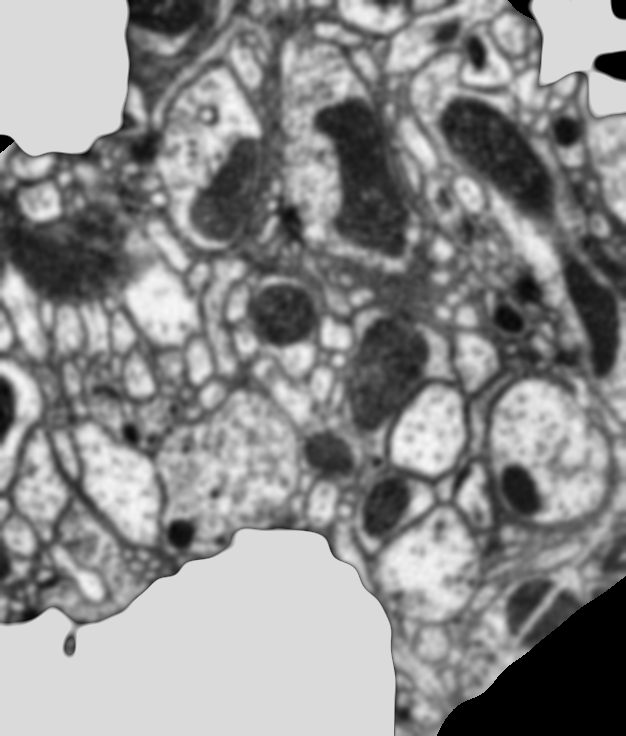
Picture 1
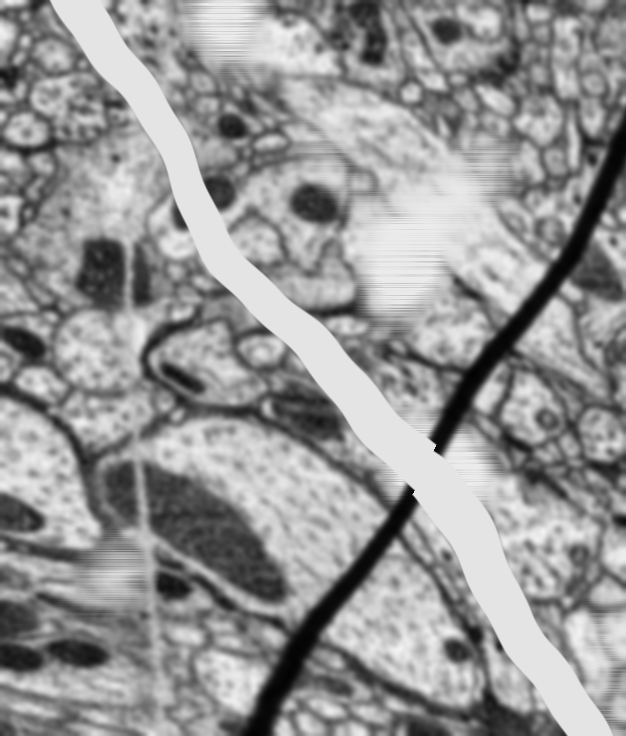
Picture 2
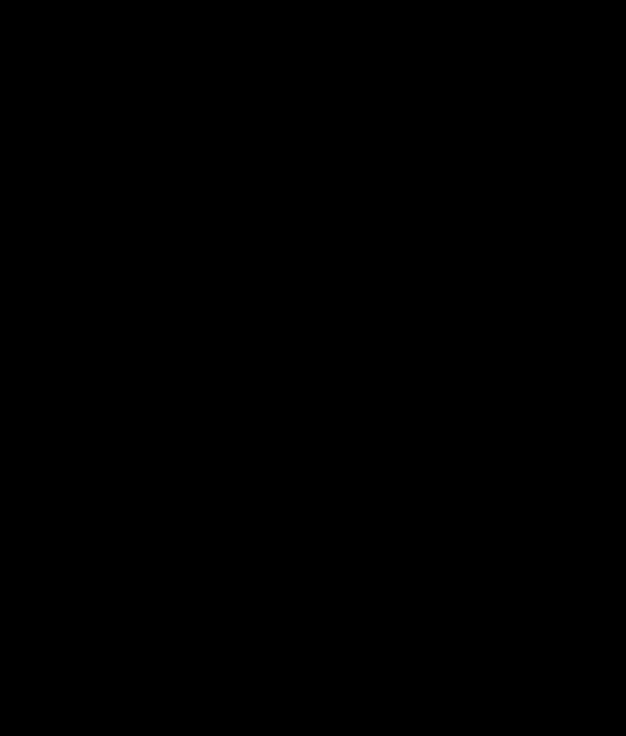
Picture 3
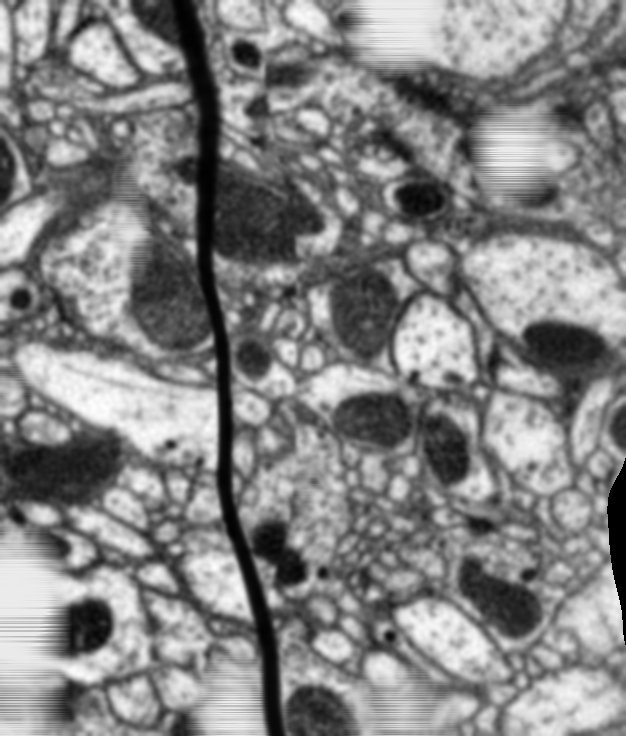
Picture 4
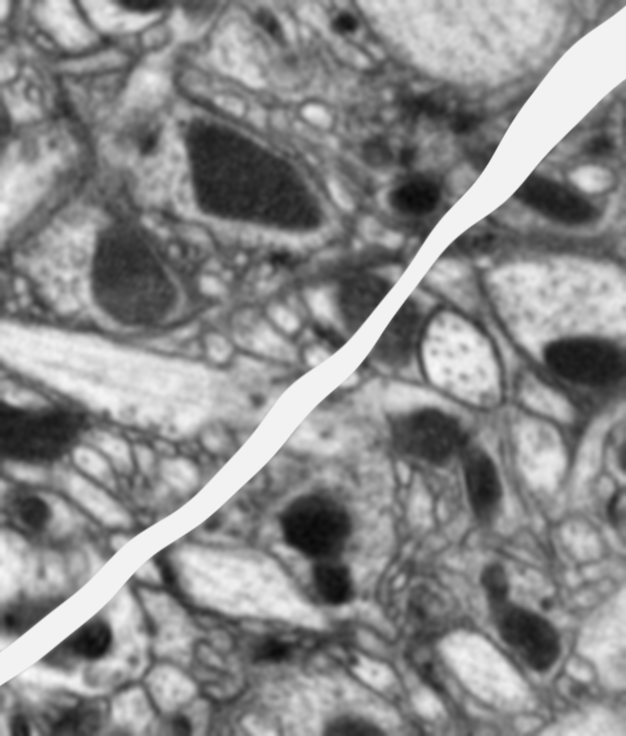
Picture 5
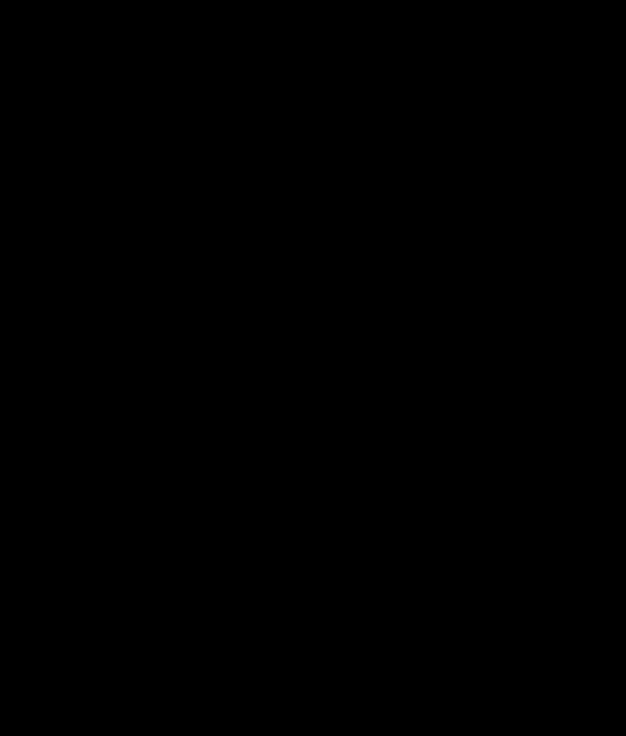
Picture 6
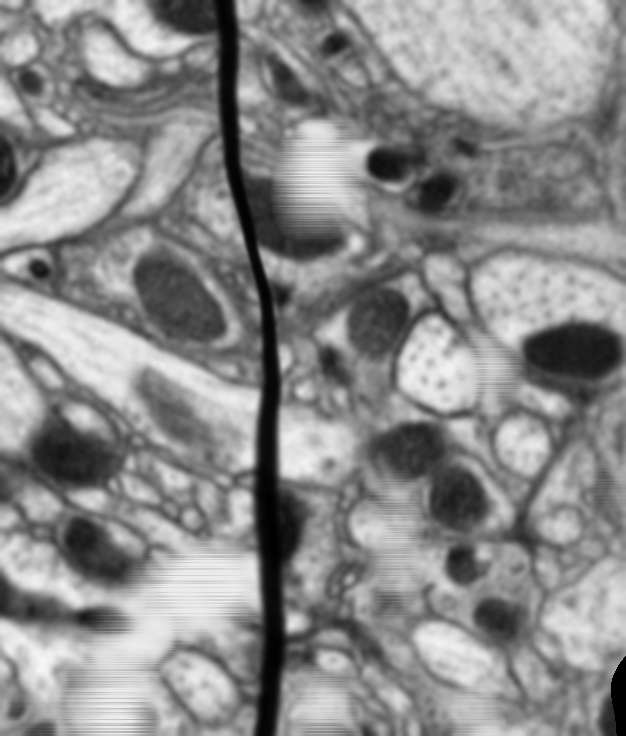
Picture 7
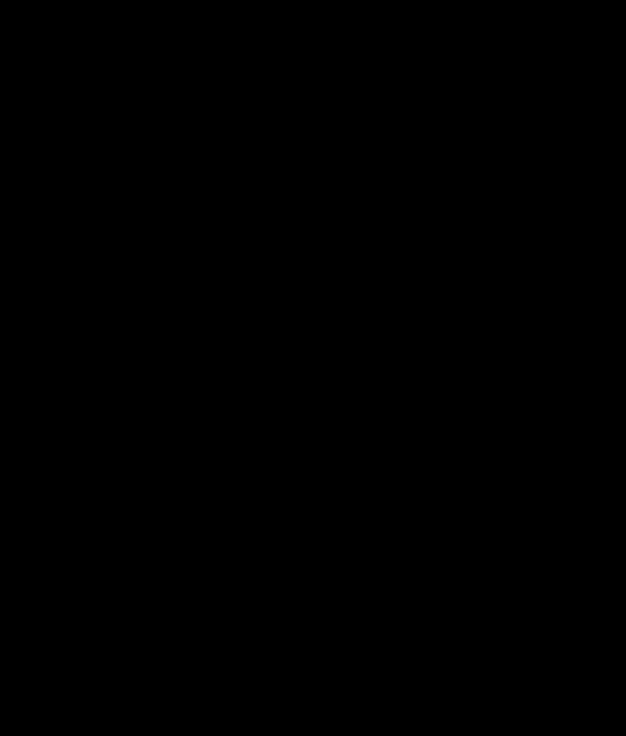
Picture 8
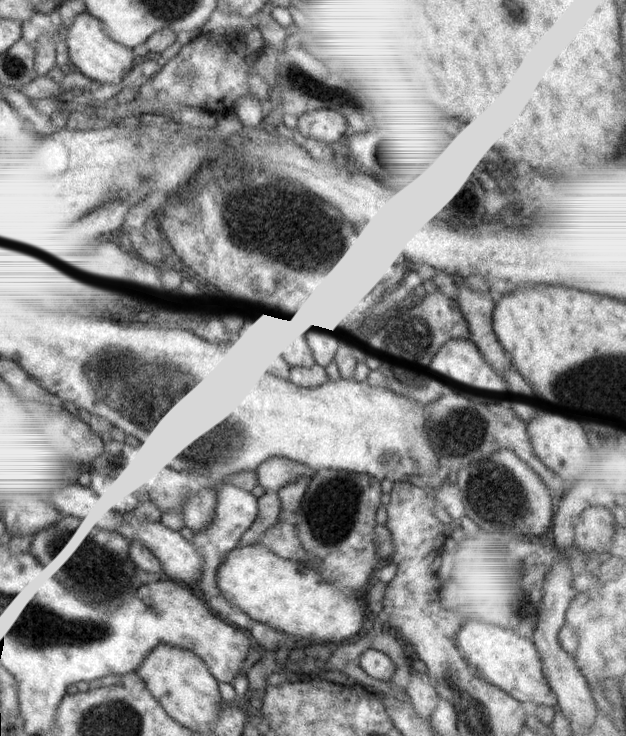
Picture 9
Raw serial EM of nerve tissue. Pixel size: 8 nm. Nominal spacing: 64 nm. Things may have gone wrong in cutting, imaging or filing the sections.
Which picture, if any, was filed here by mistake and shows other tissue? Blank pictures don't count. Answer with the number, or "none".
2

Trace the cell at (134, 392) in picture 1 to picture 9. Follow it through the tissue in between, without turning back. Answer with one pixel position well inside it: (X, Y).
(238, 509)

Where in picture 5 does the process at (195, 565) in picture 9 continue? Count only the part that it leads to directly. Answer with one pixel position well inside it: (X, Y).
(95, 502)

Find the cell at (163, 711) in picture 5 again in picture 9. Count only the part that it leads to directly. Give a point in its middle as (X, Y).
(178, 679)

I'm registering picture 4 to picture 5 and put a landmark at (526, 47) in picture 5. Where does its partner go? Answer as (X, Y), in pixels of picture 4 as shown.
(533, 50)

